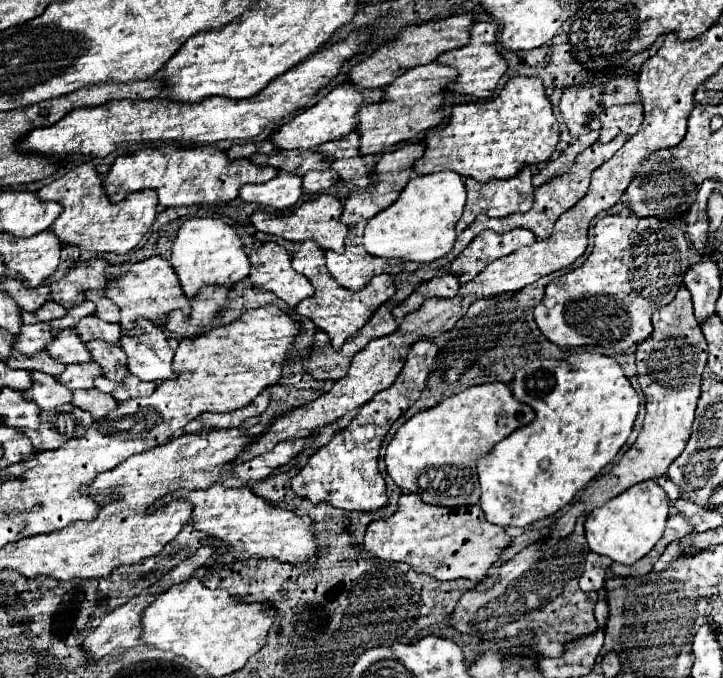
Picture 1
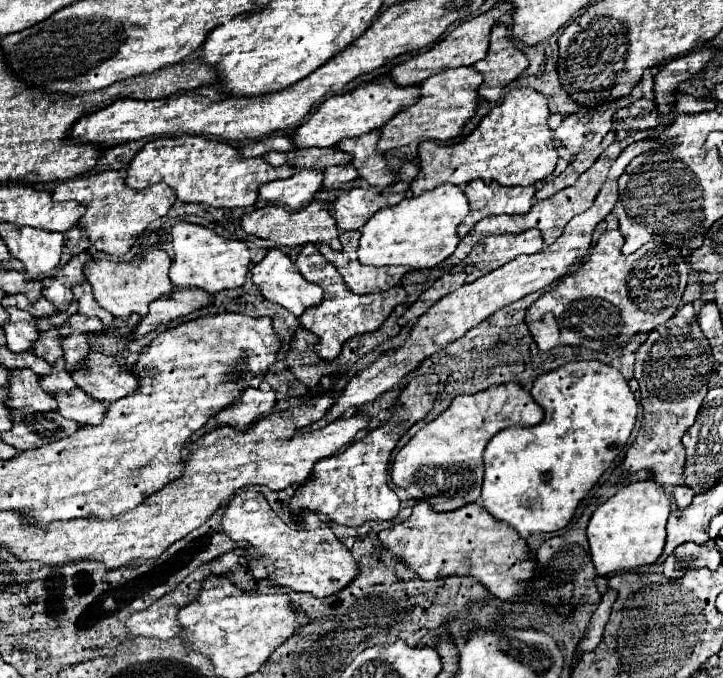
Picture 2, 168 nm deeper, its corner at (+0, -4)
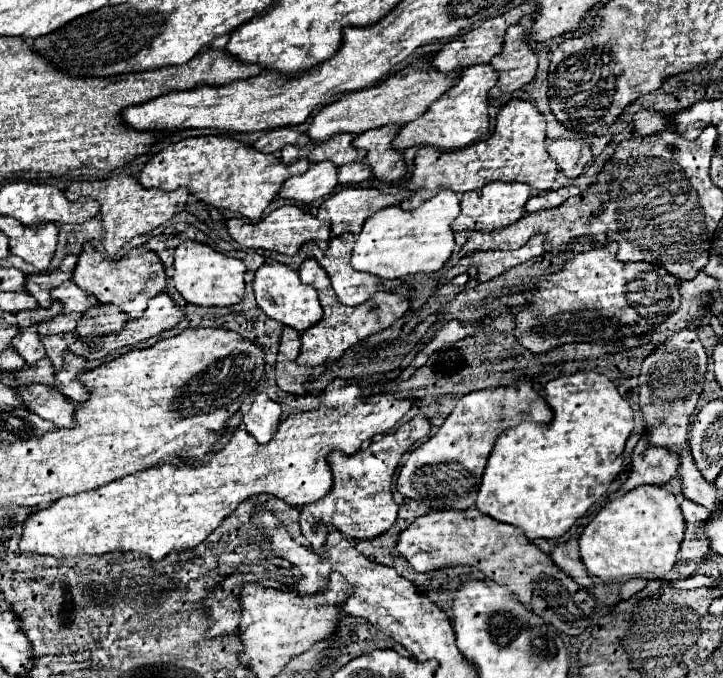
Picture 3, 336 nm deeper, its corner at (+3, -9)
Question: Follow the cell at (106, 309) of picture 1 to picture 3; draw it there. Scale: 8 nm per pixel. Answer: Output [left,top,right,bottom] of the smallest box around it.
[52,282,100,314]

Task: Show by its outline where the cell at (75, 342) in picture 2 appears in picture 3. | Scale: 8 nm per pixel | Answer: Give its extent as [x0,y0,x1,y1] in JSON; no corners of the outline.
[42,334,78,370]

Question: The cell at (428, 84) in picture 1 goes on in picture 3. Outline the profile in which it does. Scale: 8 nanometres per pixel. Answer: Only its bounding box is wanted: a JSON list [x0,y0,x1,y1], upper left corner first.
[392,64,496,150]

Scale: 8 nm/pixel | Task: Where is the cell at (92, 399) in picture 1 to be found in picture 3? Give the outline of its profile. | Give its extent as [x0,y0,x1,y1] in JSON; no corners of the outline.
[18,386,74,428]

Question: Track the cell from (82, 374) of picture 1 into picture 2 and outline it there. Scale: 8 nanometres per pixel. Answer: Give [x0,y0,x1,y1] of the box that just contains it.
[41,361,75,393]

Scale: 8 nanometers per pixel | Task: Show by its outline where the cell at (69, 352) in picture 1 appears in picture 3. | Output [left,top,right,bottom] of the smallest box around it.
[14,326,46,366]

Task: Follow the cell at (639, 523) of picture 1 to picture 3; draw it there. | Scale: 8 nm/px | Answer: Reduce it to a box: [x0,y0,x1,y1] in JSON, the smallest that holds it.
[580,486,684,581]

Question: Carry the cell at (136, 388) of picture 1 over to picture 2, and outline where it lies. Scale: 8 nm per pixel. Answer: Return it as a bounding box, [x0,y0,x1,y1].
[71,351,137,403]

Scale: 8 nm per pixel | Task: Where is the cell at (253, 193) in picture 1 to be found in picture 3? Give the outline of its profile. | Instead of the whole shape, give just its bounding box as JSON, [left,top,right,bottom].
[278,162,338,202]

